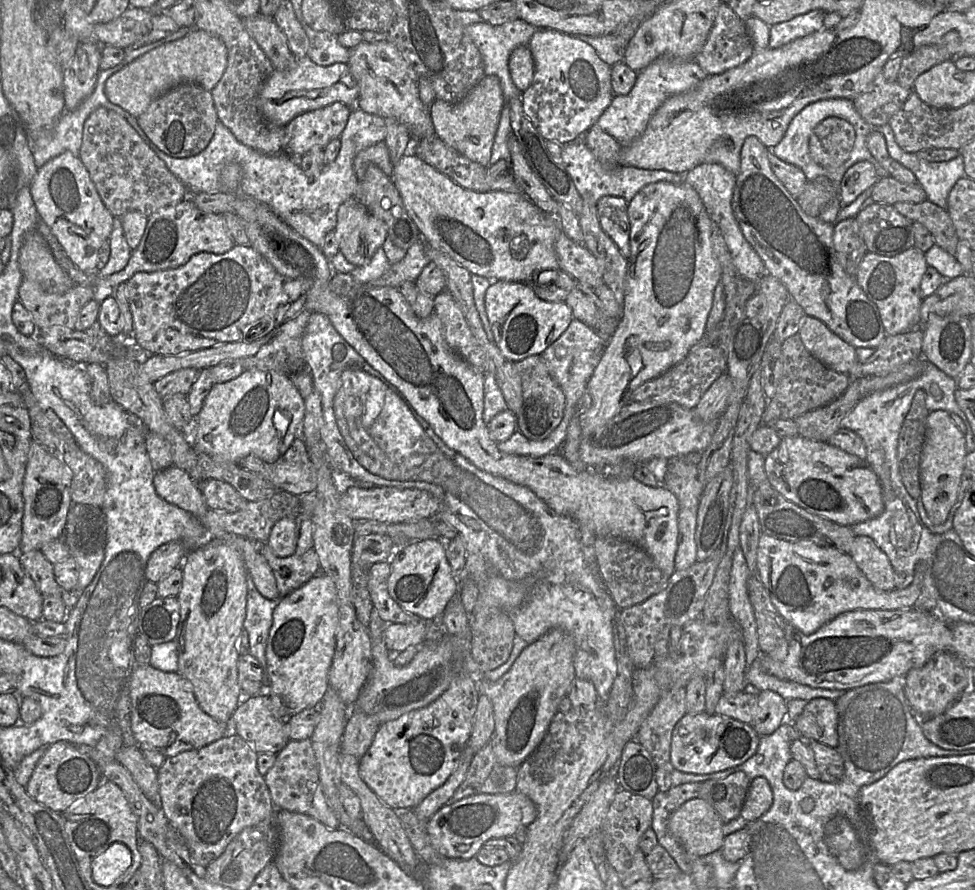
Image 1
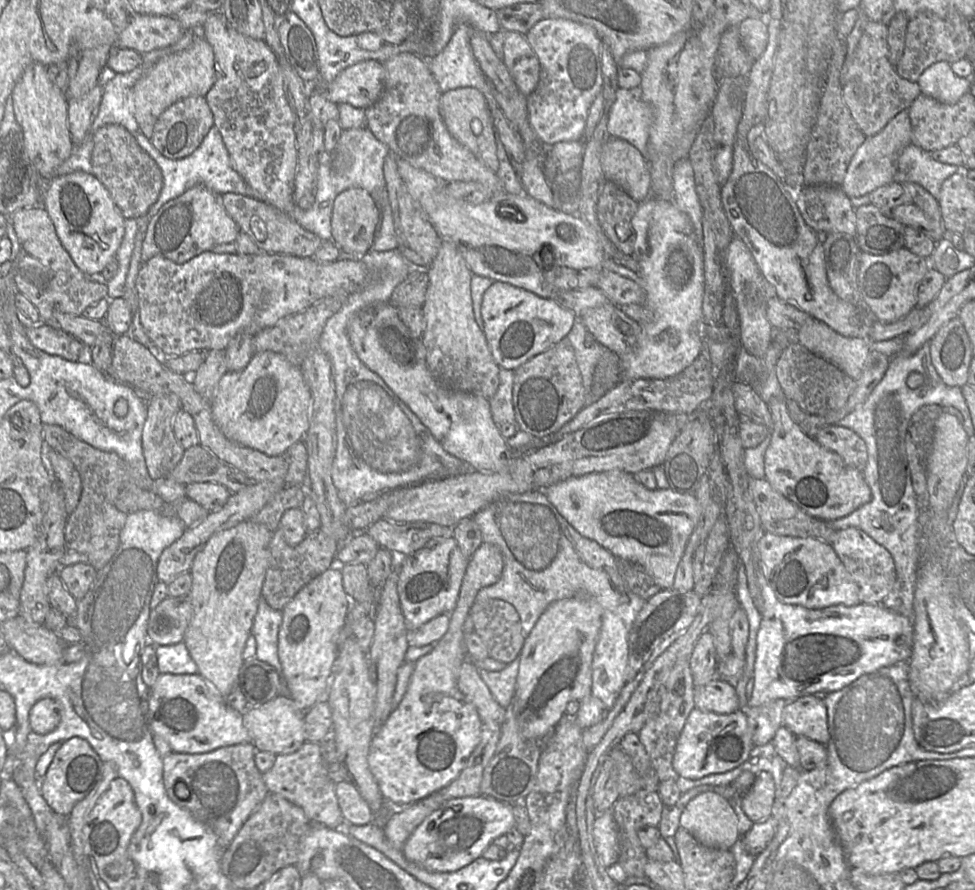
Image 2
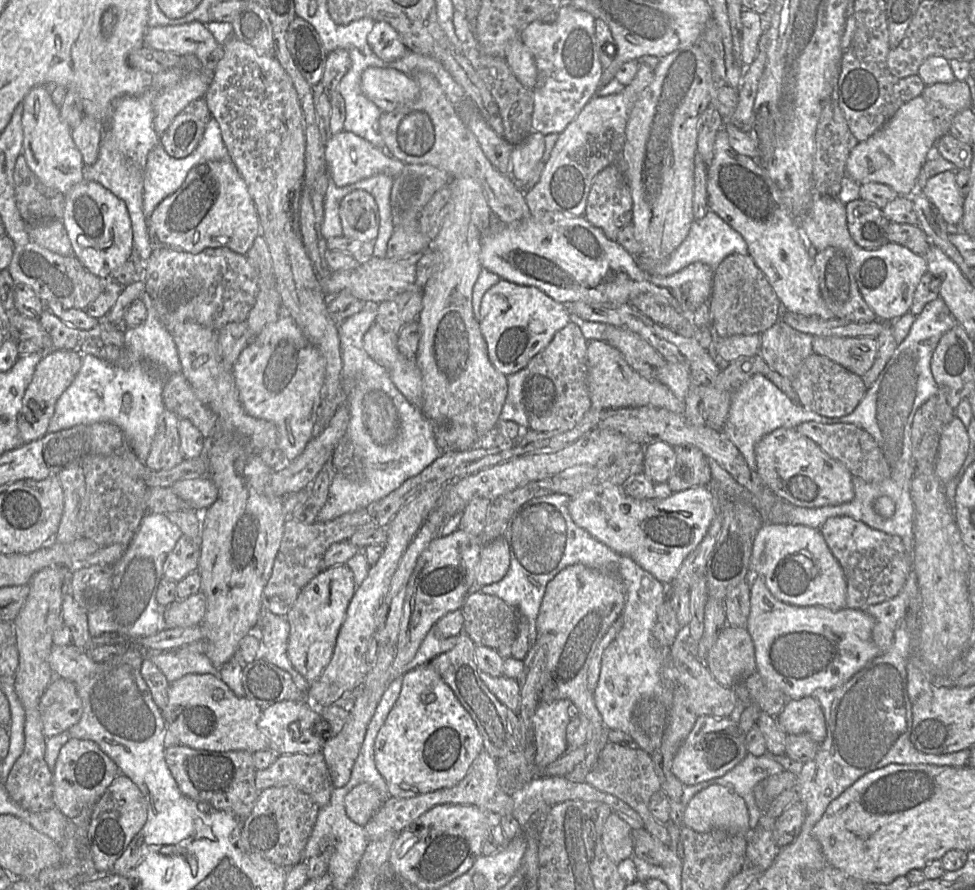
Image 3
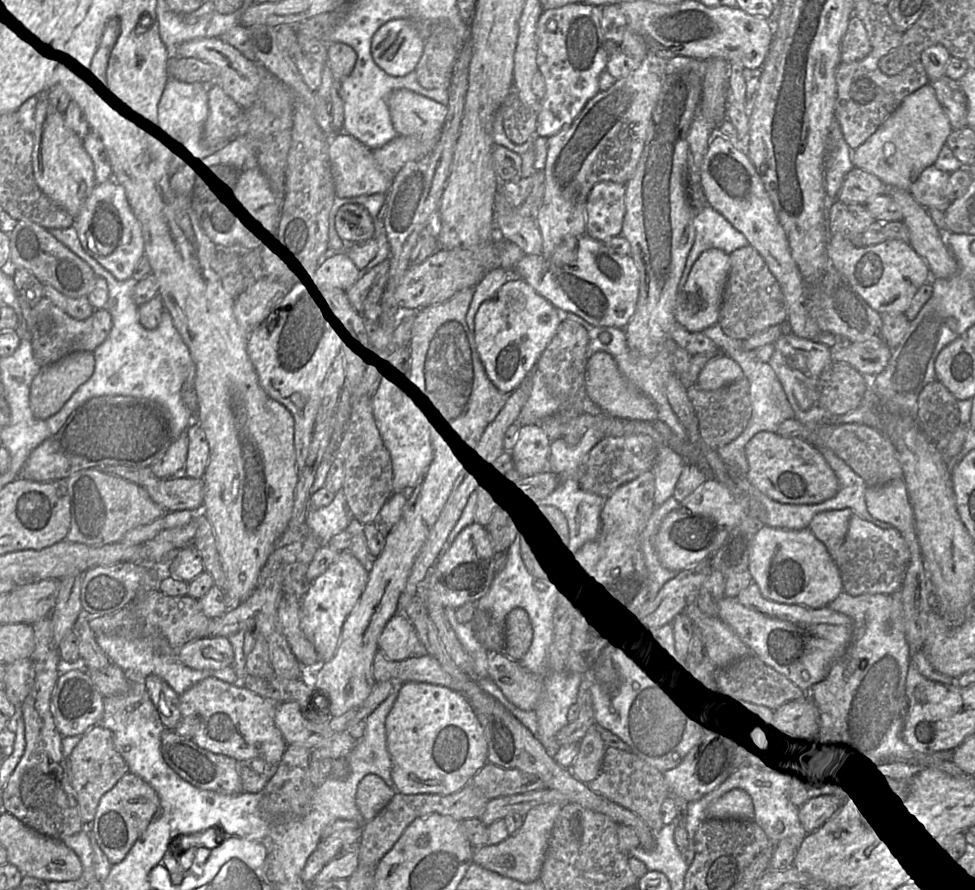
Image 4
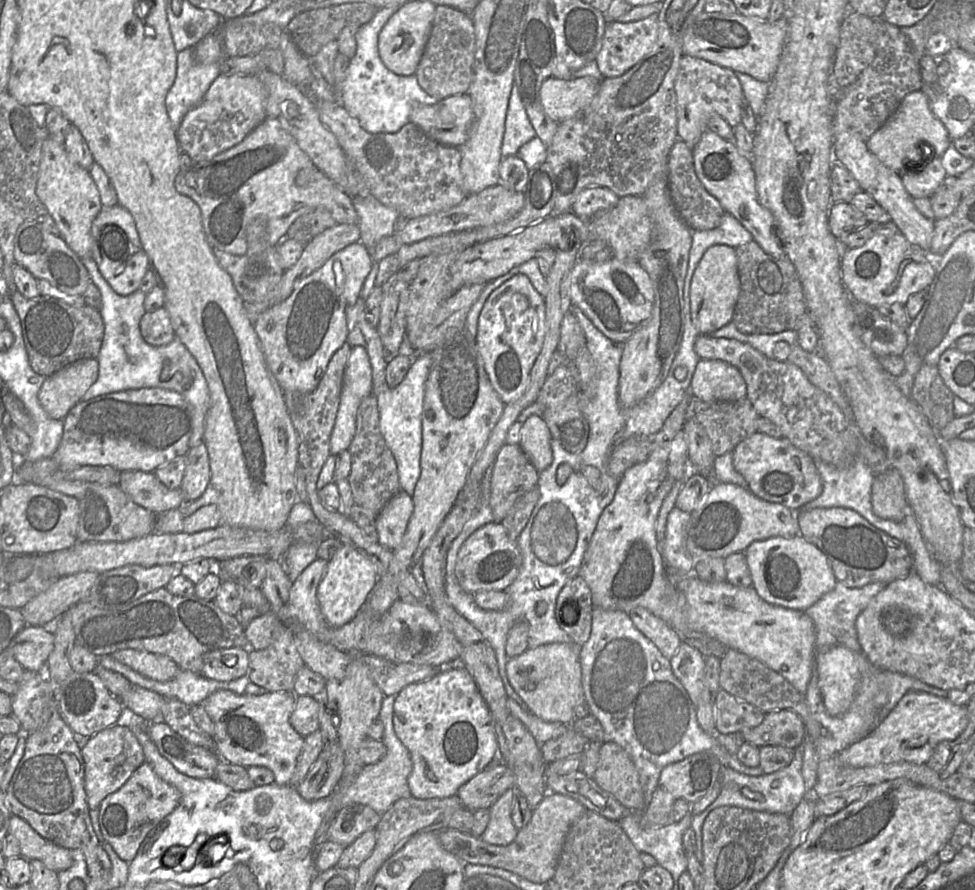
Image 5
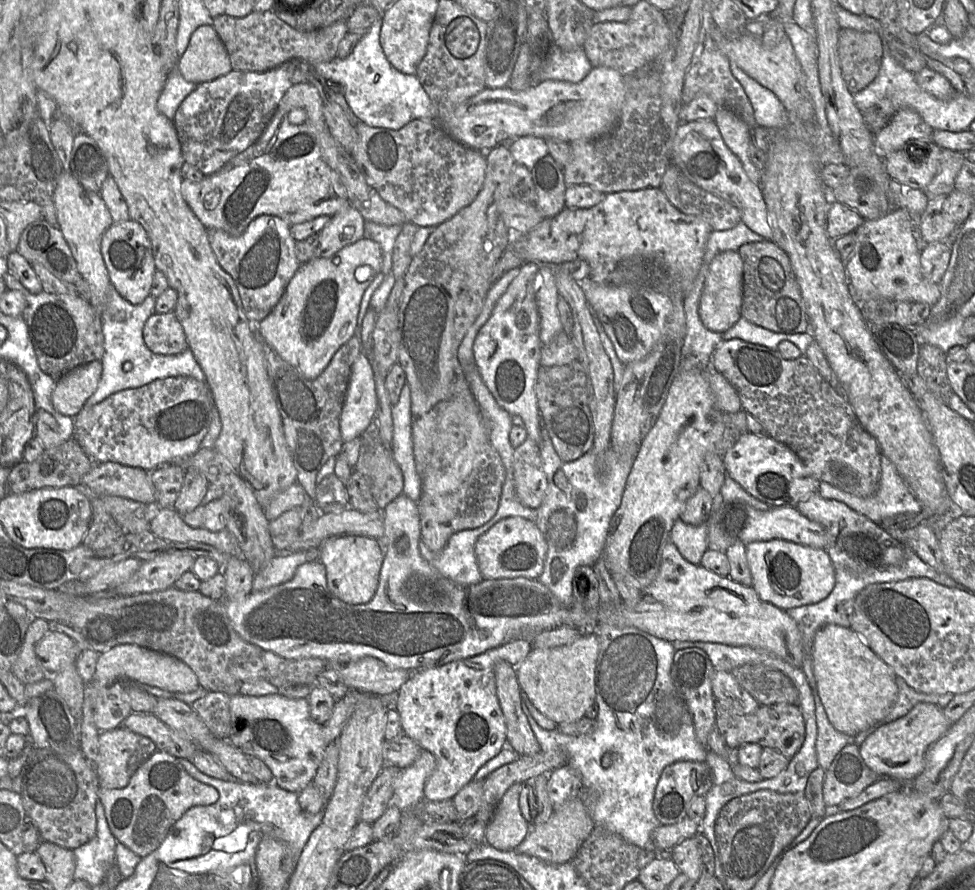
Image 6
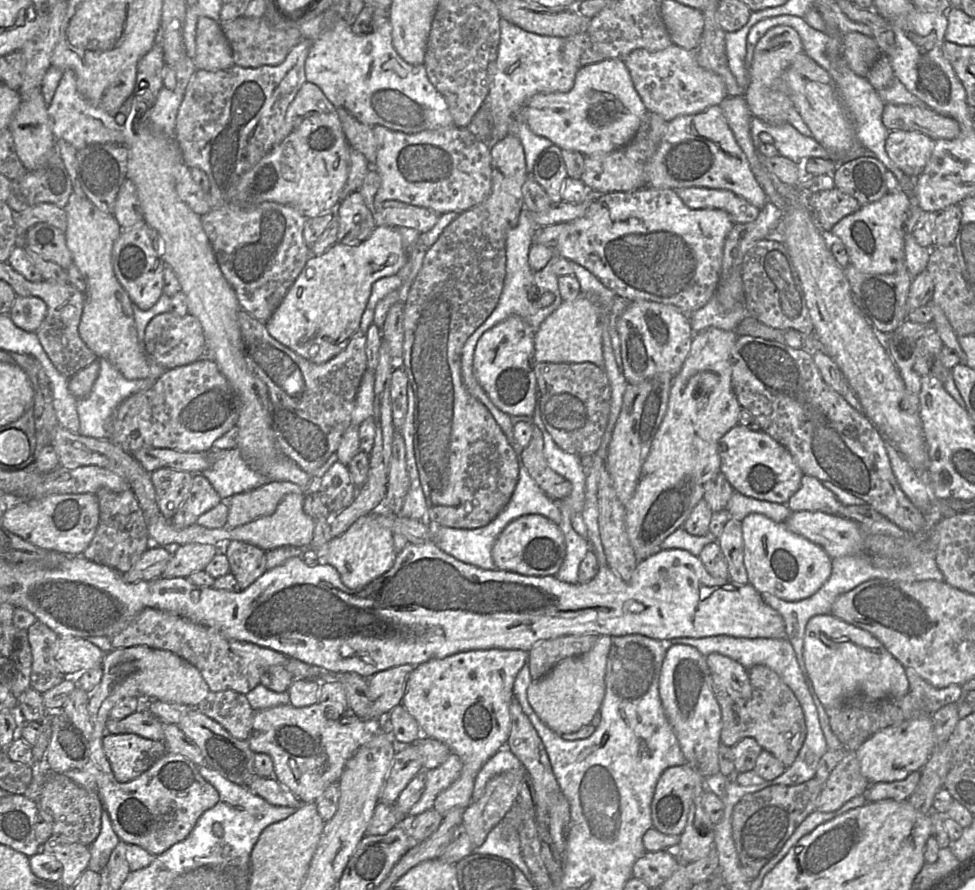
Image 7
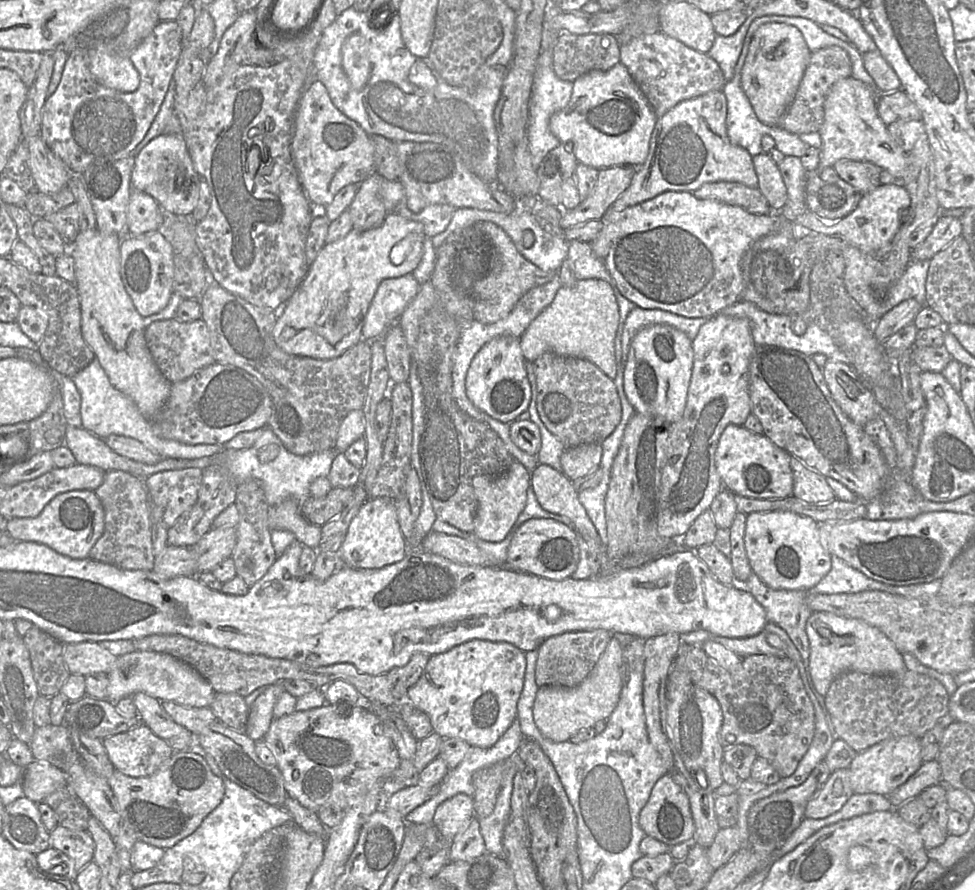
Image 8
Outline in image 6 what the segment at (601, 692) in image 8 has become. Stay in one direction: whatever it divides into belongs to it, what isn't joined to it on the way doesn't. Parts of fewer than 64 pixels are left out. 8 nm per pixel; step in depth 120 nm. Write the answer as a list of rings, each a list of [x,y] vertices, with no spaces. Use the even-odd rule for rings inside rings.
[[[588,632],[570,644],[553,648],[531,648],[525,659],[515,667],[521,690],[532,705],[555,722],[569,723],[581,719],[595,701],[595,666],[599,651],[596,632]]]

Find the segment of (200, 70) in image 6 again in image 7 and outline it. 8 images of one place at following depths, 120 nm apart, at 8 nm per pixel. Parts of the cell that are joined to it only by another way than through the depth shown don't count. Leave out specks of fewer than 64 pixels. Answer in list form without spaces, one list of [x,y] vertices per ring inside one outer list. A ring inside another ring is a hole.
[[[200,17],[196,28],[196,51],[193,58],[197,70],[219,71],[234,65],[231,46],[220,21]]]

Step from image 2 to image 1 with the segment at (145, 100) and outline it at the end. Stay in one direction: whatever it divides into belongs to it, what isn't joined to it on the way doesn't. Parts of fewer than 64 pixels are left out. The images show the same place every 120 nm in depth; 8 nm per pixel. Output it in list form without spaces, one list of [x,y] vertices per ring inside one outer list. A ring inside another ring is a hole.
[[[192,29],[186,36],[164,43],[139,56],[114,73],[105,85],[108,99],[138,118],[161,95],[182,83],[194,83],[211,92],[227,66],[228,53],[217,36]]]

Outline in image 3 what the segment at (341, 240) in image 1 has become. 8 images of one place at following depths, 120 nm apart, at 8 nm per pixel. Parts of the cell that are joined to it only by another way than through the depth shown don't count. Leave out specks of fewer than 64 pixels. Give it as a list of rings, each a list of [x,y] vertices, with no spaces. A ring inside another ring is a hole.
[[[354,190],[339,205],[342,236],[360,241],[375,241],[379,214],[374,198],[364,190]]]

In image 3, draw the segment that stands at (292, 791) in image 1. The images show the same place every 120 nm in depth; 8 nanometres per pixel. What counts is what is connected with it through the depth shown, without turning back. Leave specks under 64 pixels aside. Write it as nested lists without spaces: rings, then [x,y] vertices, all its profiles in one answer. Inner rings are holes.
[[[321,751],[311,754],[293,754],[276,756],[274,762],[263,770],[256,770],[255,785],[259,791],[271,787],[292,786],[312,799],[319,807],[326,806],[334,788],[328,767]]]

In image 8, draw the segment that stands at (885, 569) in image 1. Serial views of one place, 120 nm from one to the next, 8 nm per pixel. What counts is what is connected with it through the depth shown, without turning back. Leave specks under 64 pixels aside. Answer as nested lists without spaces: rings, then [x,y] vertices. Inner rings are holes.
[[[792,455],[790,465],[794,480],[793,496],[810,503],[827,503],[836,499],[835,493],[827,483],[824,475],[807,467]]]

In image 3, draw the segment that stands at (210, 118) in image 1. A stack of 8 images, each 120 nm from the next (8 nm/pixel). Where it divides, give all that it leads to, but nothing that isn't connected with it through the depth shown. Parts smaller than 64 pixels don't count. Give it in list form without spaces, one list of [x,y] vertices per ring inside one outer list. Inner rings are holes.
[[[203,98],[188,104],[160,136],[160,145],[174,158],[185,158],[198,146],[211,118]]]

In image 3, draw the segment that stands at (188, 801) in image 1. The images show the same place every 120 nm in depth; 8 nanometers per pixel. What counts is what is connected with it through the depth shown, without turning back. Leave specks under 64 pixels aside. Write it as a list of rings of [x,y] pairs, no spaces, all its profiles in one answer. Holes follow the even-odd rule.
[[[178,744],[165,749],[165,760],[184,796],[243,821],[250,815],[260,793],[255,785],[252,754],[245,750],[207,751]]]

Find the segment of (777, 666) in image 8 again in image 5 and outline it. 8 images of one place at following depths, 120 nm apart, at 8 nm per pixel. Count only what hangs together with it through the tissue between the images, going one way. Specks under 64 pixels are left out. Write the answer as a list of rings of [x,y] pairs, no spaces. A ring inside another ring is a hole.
[[[782,709],[765,714],[761,724],[743,729],[739,733],[742,741],[757,747],[783,746],[795,749],[804,740],[805,725],[795,712]]]

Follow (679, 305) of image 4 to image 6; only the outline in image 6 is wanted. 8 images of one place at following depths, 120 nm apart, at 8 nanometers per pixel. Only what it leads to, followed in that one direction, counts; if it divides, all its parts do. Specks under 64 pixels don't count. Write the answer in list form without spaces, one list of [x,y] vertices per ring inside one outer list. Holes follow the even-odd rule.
[[[738,251],[719,253],[709,264],[708,274],[700,299],[699,316],[706,328],[723,333],[740,317],[743,297],[743,261]]]

